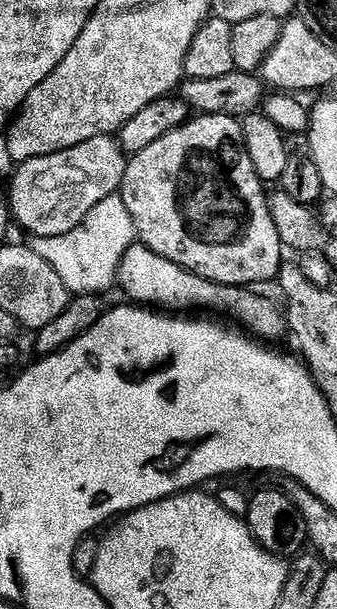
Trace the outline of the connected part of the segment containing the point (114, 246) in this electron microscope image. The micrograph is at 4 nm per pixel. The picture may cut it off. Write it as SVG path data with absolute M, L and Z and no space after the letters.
M119 192L110 194L74 231L66 231L66 235L53 237L32 237L30 247L50 267L54 267L58 279L68 288L72 295L104 295L111 285L117 284L120 276L120 264L130 247L137 244L138 238L134 219L130 219L130 211L126 211L126 203L121 199Z

